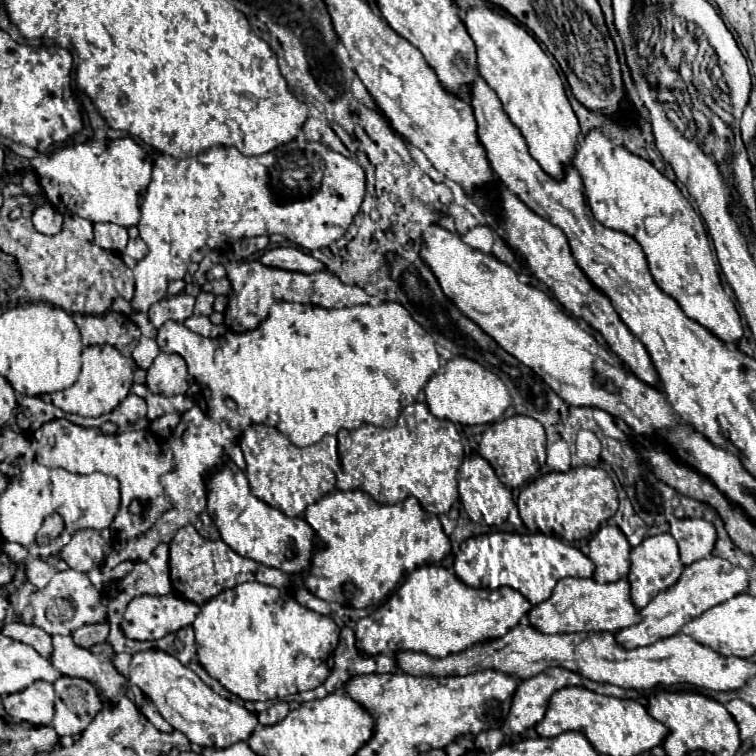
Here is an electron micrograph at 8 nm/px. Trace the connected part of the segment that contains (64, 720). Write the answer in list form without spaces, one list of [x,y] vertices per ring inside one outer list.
[[[59,677],[53,687],[57,695],[53,731],[59,737],[73,737],[81,733],[101,709],[107,709],[107,705],[99,701],[99,693],[93,685],[81,679]]]

